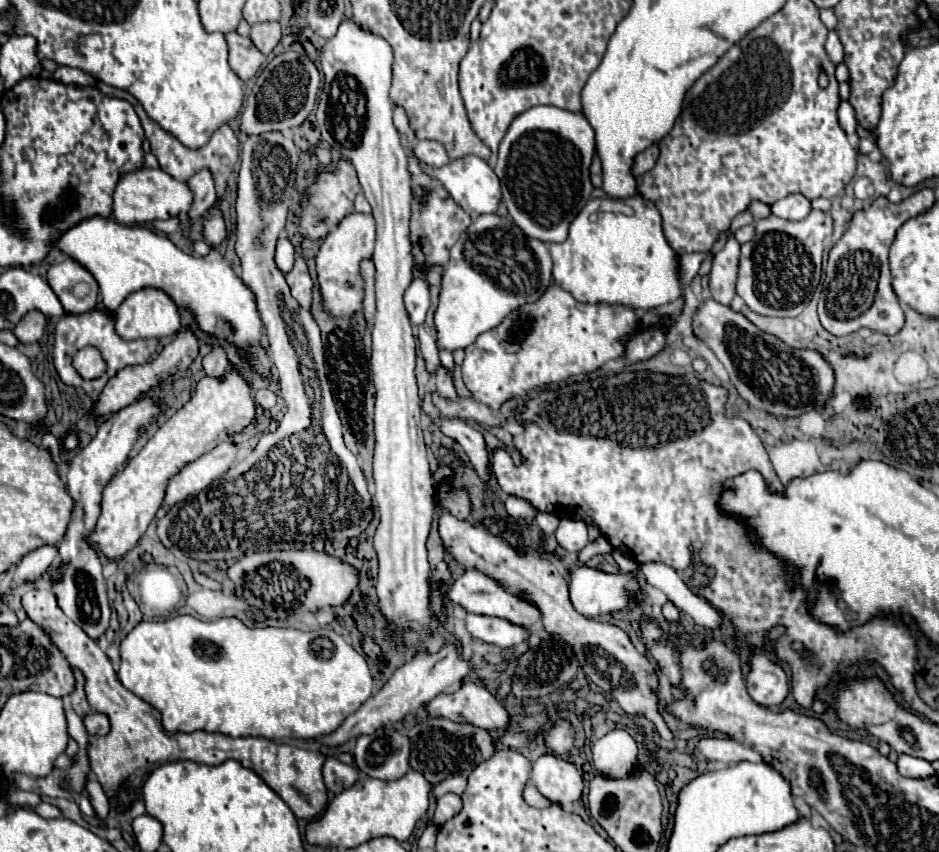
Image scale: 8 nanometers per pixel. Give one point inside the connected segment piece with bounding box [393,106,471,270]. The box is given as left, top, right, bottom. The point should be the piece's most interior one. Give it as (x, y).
(435, 226)

